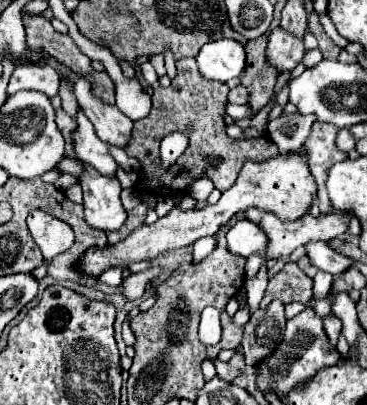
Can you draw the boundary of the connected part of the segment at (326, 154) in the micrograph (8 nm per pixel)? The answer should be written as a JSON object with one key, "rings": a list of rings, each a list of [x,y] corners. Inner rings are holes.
{"rings":[[[315,122],[313,130],[307,138],[307,142],[303,144],[303,150],[307,152],[309,158],[309,170],[315,176],[317,188],[319,188],[319,210],[321,214],[333,214],[333,206],[331,200],[327,196],[327,188],[325,188],[325,176],[329,172],[329,168],[335,162],[341,162],[347,158],[347,152],[341,152],[335,144],[339,128],[333,124],[325,124],[325,122]]]}

